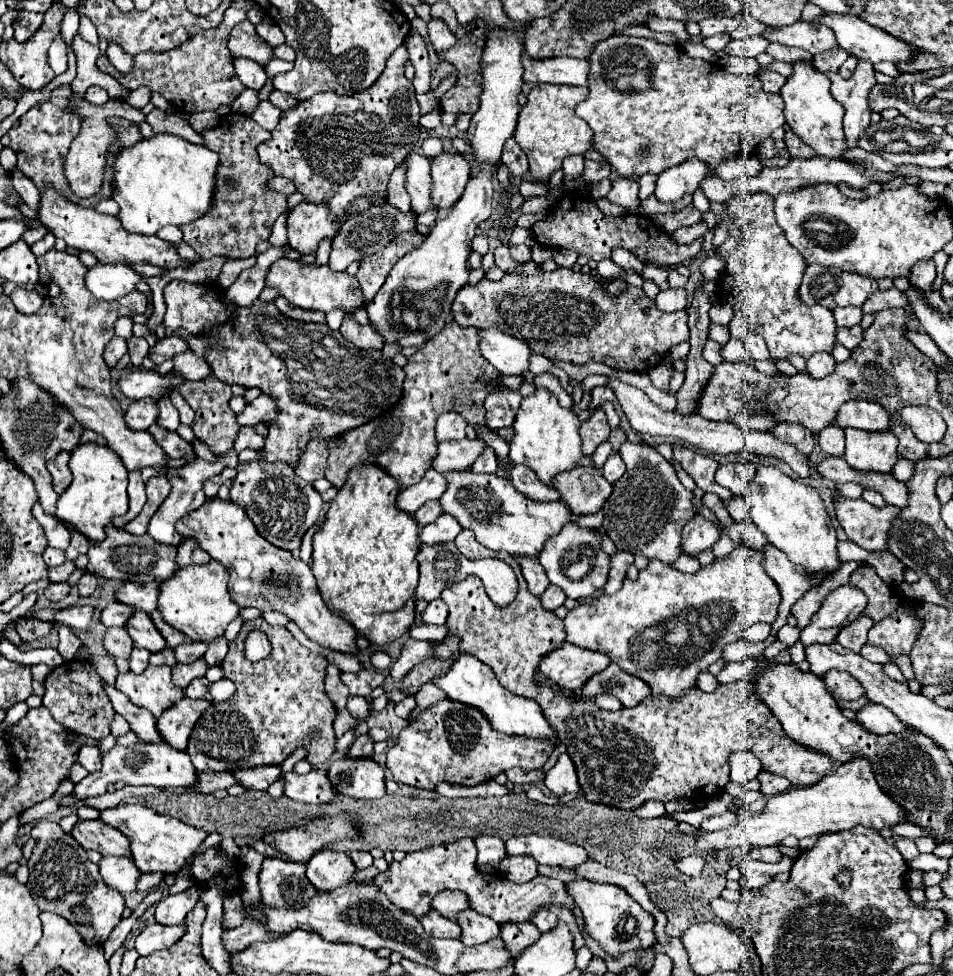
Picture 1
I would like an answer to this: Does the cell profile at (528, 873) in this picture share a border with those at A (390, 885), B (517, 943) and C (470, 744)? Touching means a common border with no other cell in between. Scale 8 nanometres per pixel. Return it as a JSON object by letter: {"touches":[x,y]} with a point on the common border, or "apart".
{"A":{"touches":[516,881]},"B":"apart","C":"apart"}

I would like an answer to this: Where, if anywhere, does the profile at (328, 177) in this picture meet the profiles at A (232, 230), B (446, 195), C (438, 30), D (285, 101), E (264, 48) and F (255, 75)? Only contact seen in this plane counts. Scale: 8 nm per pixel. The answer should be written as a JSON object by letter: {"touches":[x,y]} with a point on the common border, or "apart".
{"A":{"touches":[259,158]},"B":"apart","C":"apart","D":{"touches":[291,108]},"E":"apart","F":"apart"}

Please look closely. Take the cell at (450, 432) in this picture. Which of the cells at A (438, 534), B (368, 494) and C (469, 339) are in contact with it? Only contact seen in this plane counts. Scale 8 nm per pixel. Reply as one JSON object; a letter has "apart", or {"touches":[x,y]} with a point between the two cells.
{"A":"apart","B":"apart","C":{"touches":[444,413]}}

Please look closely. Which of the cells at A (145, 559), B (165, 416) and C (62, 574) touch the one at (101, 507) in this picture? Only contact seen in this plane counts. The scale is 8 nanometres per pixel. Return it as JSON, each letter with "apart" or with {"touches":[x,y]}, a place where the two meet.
{"A":{"touches":[105,534]},"B":"apart","C":"apart"}

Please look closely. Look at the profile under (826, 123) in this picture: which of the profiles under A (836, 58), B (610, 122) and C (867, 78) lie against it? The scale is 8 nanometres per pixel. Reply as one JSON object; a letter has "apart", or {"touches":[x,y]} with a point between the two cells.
{"A":{"touches":[819,68]},"B":{"touches":[783,107]},"C":{"touches":[841,105]}}

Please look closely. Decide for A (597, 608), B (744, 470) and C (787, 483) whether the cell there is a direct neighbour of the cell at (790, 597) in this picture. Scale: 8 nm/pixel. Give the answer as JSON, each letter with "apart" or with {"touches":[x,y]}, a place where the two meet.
{"A":{"touches":[774,582]},"B":"apart","C":{"touches":[793,561]}}

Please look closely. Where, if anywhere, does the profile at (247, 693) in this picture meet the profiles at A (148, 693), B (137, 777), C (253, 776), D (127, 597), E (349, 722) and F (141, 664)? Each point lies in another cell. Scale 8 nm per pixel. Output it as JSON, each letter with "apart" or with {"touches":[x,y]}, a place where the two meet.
{"A":"apart","B":{"touches":[192,761]},"C":{"touches":[256,766]},"D":"apart","E":{"touches":[332,725]},"F":"apart"}

